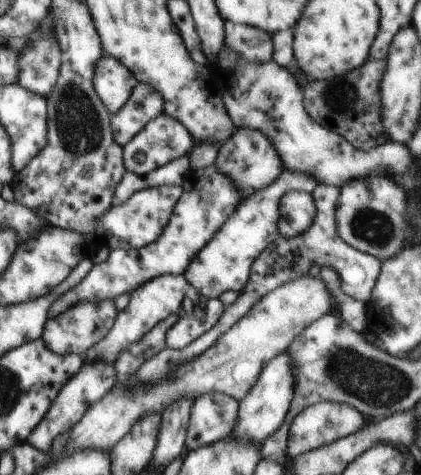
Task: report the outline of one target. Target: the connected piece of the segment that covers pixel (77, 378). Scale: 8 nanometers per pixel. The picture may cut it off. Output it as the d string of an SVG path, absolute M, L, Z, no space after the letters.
M84 362L81 370L60 390L60 393L47 410L45 418L31 432L27 443L38 451L50 451L54 438L64 434L64 432L70 432L71 428L96 403L96 400L102 399L114 387L117 378L118 374L114 365L106 365L105 363L88 365Z

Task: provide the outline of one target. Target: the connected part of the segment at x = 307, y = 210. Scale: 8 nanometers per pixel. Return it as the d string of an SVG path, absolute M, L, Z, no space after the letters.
M305 191L285 193L280 200L278 236L292 239L305 234L316 219L316 204Z

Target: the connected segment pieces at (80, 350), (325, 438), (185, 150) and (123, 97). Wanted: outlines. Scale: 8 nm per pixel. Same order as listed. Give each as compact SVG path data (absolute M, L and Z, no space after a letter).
M83 301L56 319L48 319L41 340L50 353L62 357L76 354L85 360L85 353L100 342L114 326L117 314L114 301L101 301L100 304Z
M321 401L306 408L294 418L289 429L287 452L290 454L290 458L295 458L298 454L302 454L302 452L318 449L320 446L335 442L338 438L356 433L363 426L364 418L362 414L353 407L343 403Z
M165 113L162 117L154 118L154 121L148 122L141 132L138 132L130 142L122 147L123 164L125 170L134 175L146 175L171 161L188 155L194 146L195 141L189 131L178 120Z
M101 57L95 67L95 92L112 116L126 105L139 81L116 58Z

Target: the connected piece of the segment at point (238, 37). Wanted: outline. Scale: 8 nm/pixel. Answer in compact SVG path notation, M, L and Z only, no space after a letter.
M224 21L225 46L242 61L266 63L273 61L272 38L268 32L252 26Z

